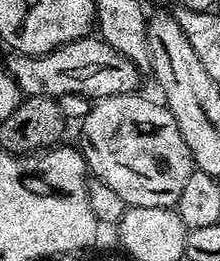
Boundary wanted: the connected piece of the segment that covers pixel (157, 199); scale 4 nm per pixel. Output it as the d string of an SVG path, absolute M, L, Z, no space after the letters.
M124 93L121 96L102 97L96 100L91 111L80 122L79 148L90 174L96 180L107 183L114 192L118 192L126 206L172 209L179 199L179 191L183 191L187 179L195 168L192 153L188 150L171 111L160 100L152 101L149 97L141 96L137 93Z

